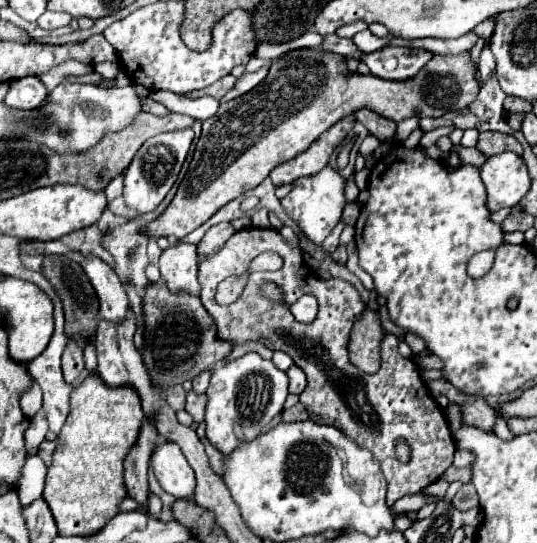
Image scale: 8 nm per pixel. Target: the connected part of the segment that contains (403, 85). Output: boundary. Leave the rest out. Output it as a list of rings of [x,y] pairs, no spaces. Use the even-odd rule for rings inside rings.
[[[294,49],[272,63],[266,79],[260,85],[256,85],[252,91],[244,93],[234,101],[220,103],[216,115],[202,123],[202,135],[198,139],[194,157],[190,161],[190,171],[180,183],[178,193],[168,205],[168,209],[156,221],[152,221],[146,227],[146,231],[152,237],[184,239],[190,231],[206,223],[220,207],[224,207],[228,201],[260,185],[276,165],[290,161],[292,157],[308,149],[308,145],[318,135],[322,135],[328,127],[332,127],[336,121],[340,121],[350,113],[356,113],[360,109],[372,109],[374,113],[392,119],[396,123],[414,115],[440,117],[442,113],[446,113],[446,109],[460,111],[466,105],[470,105],[476,99],[478,89],[480,85],[476,79],[476,65],[472,63],[470,51],[464,51],[460,55],[434,55],[416,73],[416,77],[412,77],[412,81],[396,83],[396,81],[384,81],[370,73],[368,75],[350,73],[344,55],[324,49]]]

